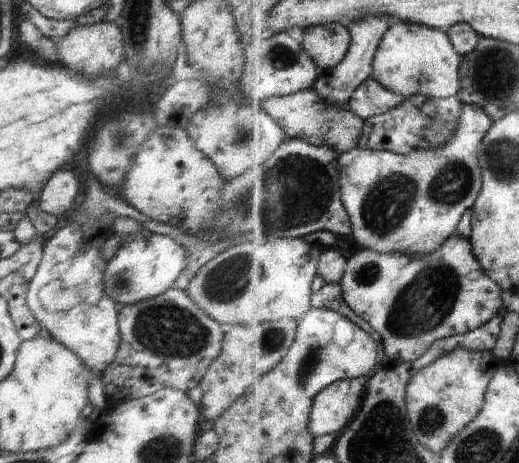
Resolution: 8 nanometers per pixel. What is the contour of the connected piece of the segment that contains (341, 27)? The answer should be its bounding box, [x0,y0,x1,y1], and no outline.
[305,24,352,71]

